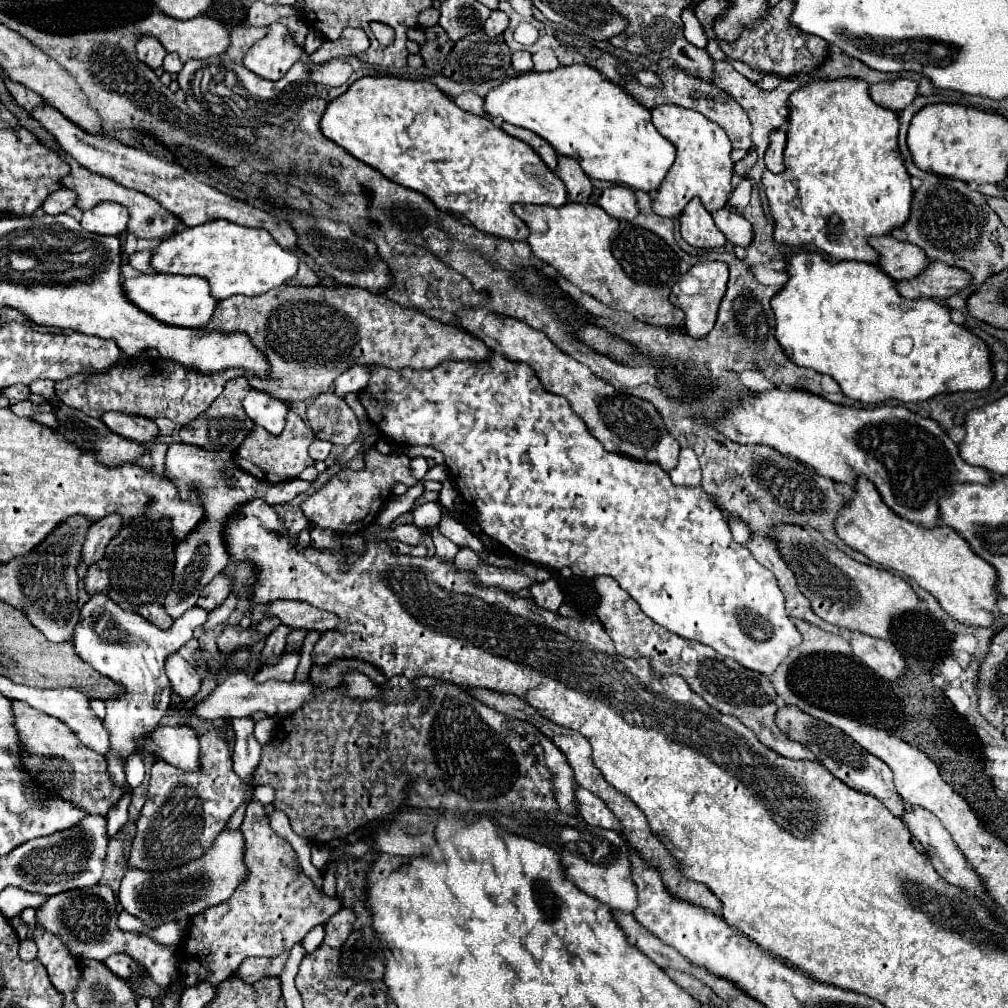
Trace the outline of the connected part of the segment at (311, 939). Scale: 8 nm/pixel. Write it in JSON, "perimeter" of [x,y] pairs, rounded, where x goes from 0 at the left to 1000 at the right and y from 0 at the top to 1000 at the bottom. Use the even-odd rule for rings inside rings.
{"perimeter":[[[313,920],[309,926],[305,926],[305,928],[301,930],[299,938],[301,938],[303,945],[309,945],[309,943],[313,943],[313,941],[316,939],[318,934],[320,934],[320,920]]]}

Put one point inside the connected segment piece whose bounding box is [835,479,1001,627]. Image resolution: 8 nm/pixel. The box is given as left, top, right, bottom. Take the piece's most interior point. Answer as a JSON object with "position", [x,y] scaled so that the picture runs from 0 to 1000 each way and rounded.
{"position":[928,554]}

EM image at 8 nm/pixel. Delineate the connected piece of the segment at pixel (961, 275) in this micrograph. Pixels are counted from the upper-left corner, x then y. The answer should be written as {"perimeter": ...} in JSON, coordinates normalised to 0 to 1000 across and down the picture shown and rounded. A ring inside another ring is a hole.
{"perimeter":[[[924,259],[912,275],[904,279],[890,279],[890,289],[898,297],[939,297],[945,291],[957,287],[963,279],[959,269],[951,269],[947,265],[939,265],[938,261]]]}

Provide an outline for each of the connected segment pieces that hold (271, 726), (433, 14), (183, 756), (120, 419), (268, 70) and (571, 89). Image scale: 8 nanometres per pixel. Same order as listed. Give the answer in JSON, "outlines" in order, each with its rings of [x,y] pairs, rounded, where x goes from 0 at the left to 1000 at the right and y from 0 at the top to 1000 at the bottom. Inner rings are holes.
{"outlines":[[[[263,711],[253,719],[252,730],[260,740],[267,737],[272,731],[273,721],[275,717],[269,711]]],[[[430,7],[418,11],[416,17],[414,17],[414,23],[416,23],[416,27],[420,27],[420,29],[422,29],[422,27],[428,27],[428,25],[434,25],[434,21],[436,21],[436,11],[430,9]]],[[[156,721],[142,735],[136,737],[140,751],[150,749],[154,755],[182,761],[182,765],[197,763],[197,735],[195,727],[186,721]]],[[[104,410],[102,420],[110,424],[116,432],[122,432],[124,436],[132,436],[134,439],[148,439],[152,438],[158,428],[154,418],[144,416],[144,414],[134,414],[134,412],[120,412],[120,410]]],[[[271,23],[265,27],[265,35],[245,51],[241,64],[261,78],[275,80],[297,61],[299,53],[301,49],[291,43],[287,31],[281,25]]],[[[572,63],[572,64],[561,64],[553,66],[551,70],[543,72],[517,72],[503,80],[499,80],[495,86],[487,88],[479,96],[479,108],[485,116],[497,116],[507,124],[525,128],[539,136],[543,142],[547,142],[553,150],[553,154],[568,156],[576,164],[576,168],[586,178],[616,182],[626,188],[636,188],[640,191],[652,189],[658,176],[662,174],[664,166],[670,158],[670,146],[664,142],[646,122],[646,112],[638,104],[634,104],[626,94],[620,92],[614,84],[600,78],[592,68]]]]}

